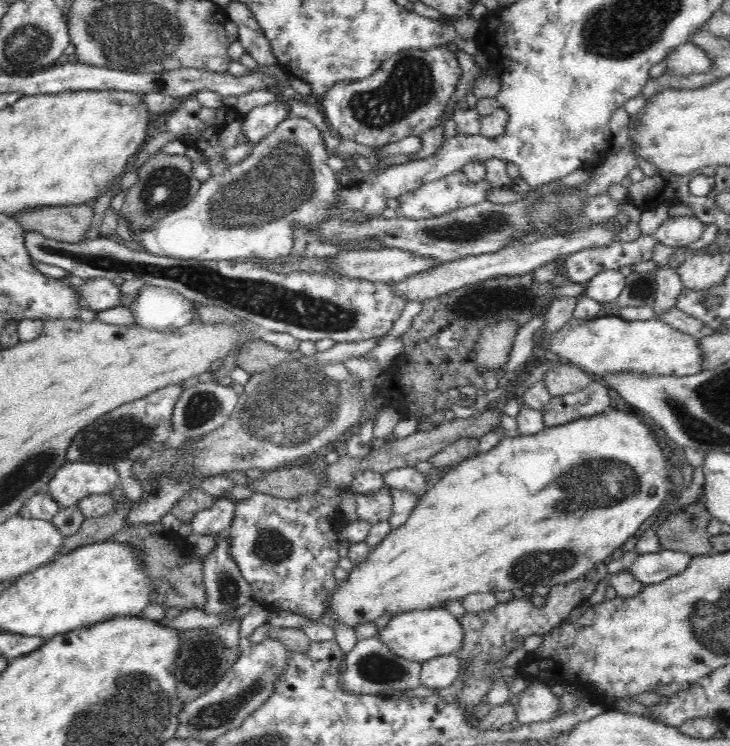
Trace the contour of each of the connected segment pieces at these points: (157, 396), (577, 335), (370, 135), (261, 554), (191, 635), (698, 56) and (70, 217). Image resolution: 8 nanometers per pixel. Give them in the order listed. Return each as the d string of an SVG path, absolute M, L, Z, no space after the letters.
M188 382L170 384L170 386L152 392L150 396L146 396L142 400L132 400L128 404L122 404L122 406L114 408L113 412L108 412L105 416L99 417L98 420L86 426L74 437L65 454L65 462L85 461L86 463L115 465L116 460L119 459L128 460L130 458L130 460L136 461L144 451L158 444L166 443L174 429L174 425L172 425L174 405L186 384Z
M604 316L593 320L578 320L573 318L564 325L556 334L552 334L548 341L544 341L550 352L559 357L559 362L574 364L578 368L590 373L599 379L608 373L629 373L642 371L650 375L662 376L690 376L702 372L703 351L698 342L699 336L692 336L660 321L651 320L622 320L619 316Z
M446 45L428 50L397 52L364 80L339 82L319 99L321 110L342 140L366 146L384 146L408 136L422 136L444 116L462 77L454 52Z
M322 483L312 494L304 493L294 500L252 492L250 498L236 501L234 518L228 528L231 540L229 553L241 575L249 582L253 601L268 609L286 610L314 621L326 612L326 600L330 600L338 585L334 568L338 566L340 558L340 540L334 530L334 516L339 511L340 489L332 483Z
M211 628L182 630L178 633L180 633L180 652L172 671L176 679L177 698L182 704L188 704L206 694L222 680L227 670L236 662L239 647L227 648L225 642L211 632Z
M688 42L674 48L668 56L666 73L679 74L679 76L690 76L712 70L712 60L702 47Z
M84 204L31 208L13 217L25 232L39 232L52 240L78 243L84 239L93 216L93 208Z

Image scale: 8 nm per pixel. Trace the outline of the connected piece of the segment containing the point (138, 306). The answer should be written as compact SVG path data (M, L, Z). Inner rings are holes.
M144 285L130 308L139 326L153 331L173 331L194 321L193 306L178 292Z

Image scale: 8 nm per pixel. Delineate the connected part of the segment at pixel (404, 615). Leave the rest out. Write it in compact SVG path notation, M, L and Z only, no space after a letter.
M442 607L398 613L377 634L394 654L421 663L458 652L463 647L464 640L464 631L457 616Z

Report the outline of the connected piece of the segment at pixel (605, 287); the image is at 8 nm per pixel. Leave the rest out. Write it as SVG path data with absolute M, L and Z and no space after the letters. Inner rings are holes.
M618 270L599 272L585 284L584 296L598 300L598 303L612 302L625 288L625 277Z

